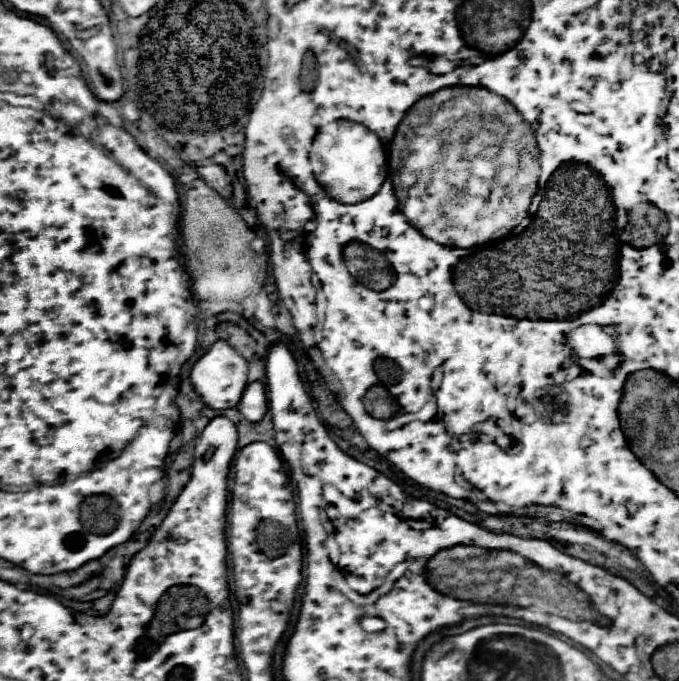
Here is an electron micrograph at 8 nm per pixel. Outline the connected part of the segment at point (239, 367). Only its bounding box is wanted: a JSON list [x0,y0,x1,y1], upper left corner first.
[190,340,248,410]

